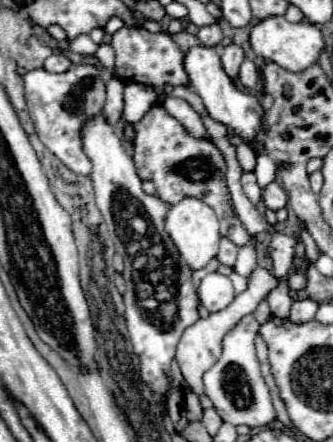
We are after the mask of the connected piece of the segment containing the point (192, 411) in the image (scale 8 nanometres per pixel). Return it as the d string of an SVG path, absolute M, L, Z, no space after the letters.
M183 381L181 383L183 387L183 397L185 397L185 413L187 413L187 421L201 421L201 415L203 415L203 409L199 405L199 397L191 391L191 387L187 387L187 383Z

